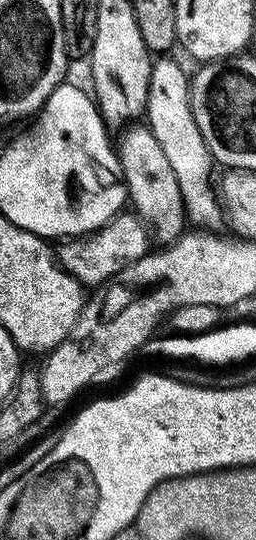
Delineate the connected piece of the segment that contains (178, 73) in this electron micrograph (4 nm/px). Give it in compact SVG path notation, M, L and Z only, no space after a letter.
M163 56L152 63L145 120L175 173L188 221L199 225L196 227L203 230L217 230L224 223L225 215L213 178L211 182L211 170L215 168L215 161L193 119L188 73L170 58Z

